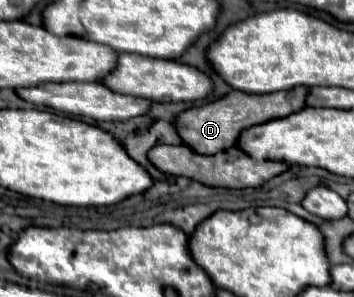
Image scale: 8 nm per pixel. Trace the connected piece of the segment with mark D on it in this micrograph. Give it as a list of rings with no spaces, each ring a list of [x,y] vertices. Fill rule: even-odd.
[[[304,86],[284,90],[284,92],[272,92],[272,94],[246,94],[246,92],[234,90],[228,96],[214,100],[206,106],[190,108],[182,112],[176,120],[176,128],[184,144],[192,144],[192,148],[204,154],[218,154],[232,148],[246,128],[252,128],[254,124],[262,124],[274,118],[284,118],[292,112],[306,108],[308,92],[310,88],[304,88]]]

